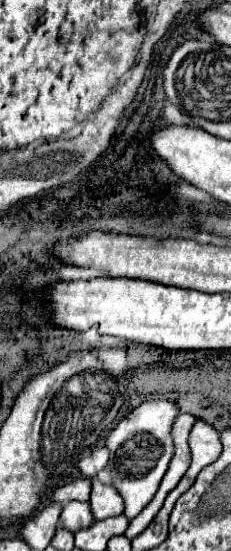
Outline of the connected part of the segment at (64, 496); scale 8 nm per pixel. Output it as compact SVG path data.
M82 477L82 479L76 479L76 481L70 481L62 487L56 487L52 491L52 501L60 501L60 503L68 503L68 501L88 501L90 497L90 489L92 489L92 483L88 477Z

